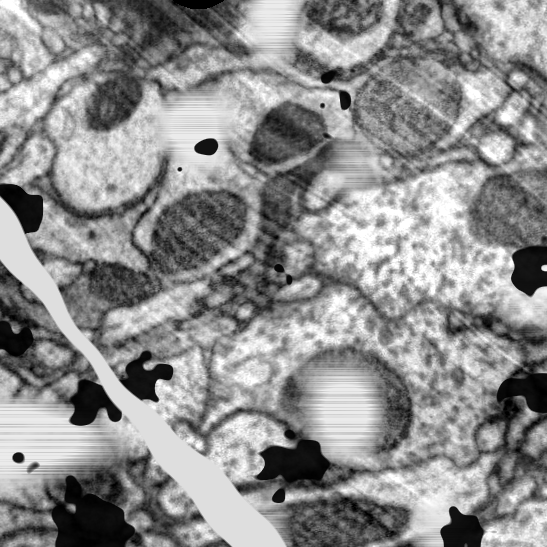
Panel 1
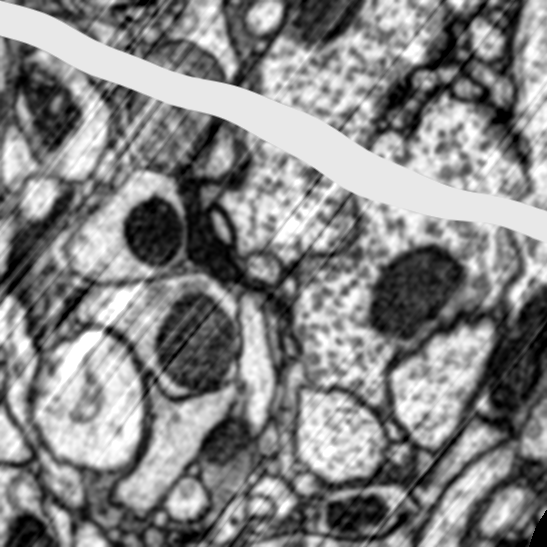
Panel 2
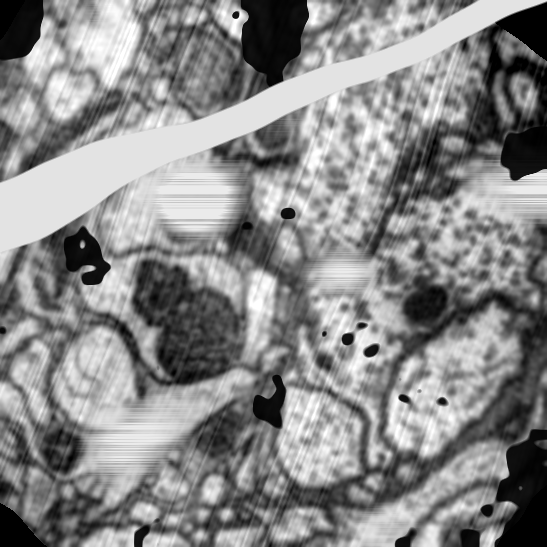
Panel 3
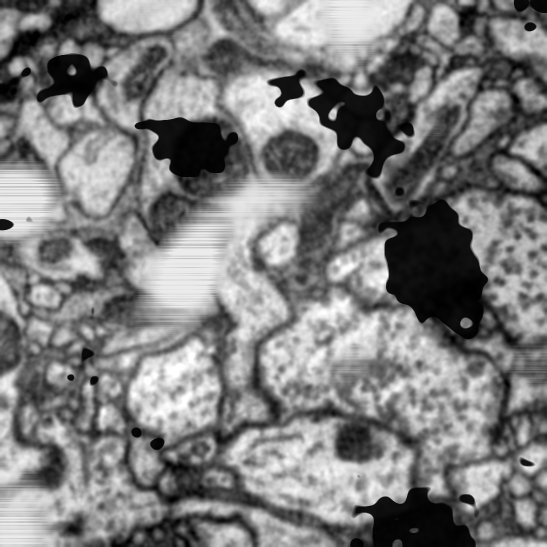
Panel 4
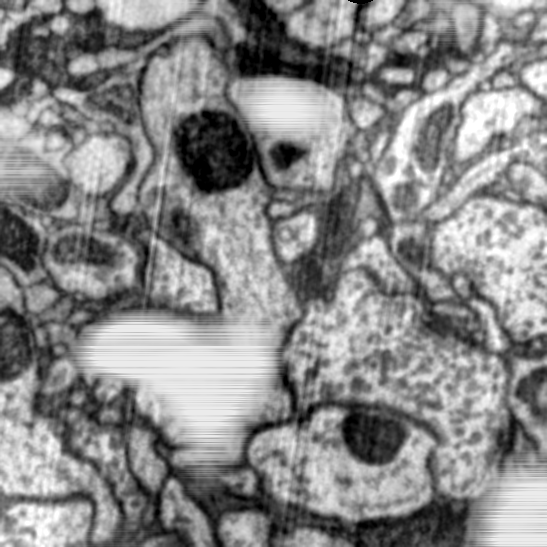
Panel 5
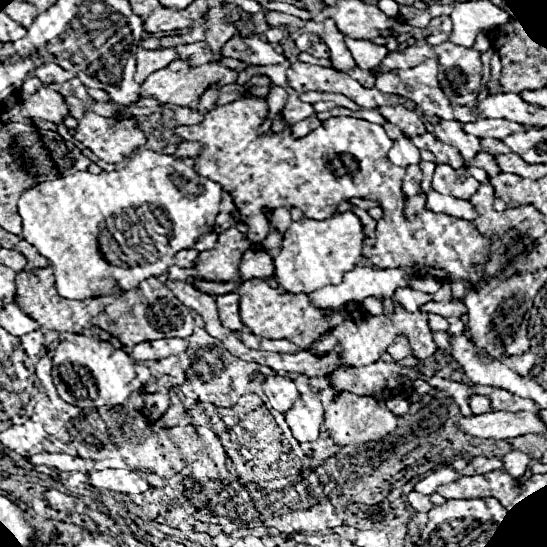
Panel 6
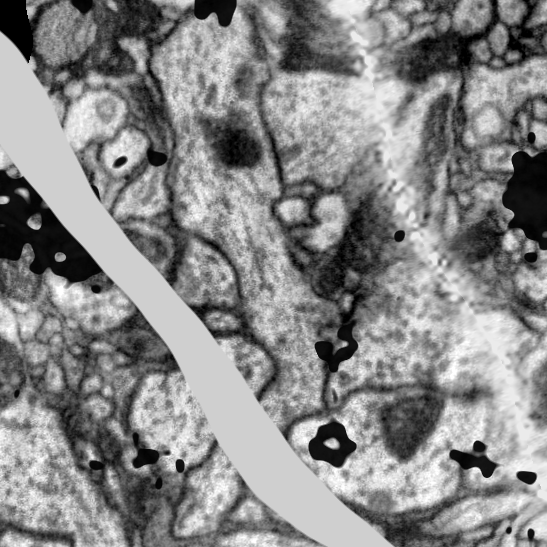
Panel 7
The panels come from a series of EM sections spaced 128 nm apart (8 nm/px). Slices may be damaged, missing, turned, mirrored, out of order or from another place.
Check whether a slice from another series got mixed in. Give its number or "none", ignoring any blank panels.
6

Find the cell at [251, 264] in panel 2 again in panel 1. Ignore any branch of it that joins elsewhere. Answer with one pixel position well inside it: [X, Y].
[297, 255]

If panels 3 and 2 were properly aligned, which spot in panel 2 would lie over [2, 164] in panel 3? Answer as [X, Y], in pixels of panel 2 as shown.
[1, 257]

